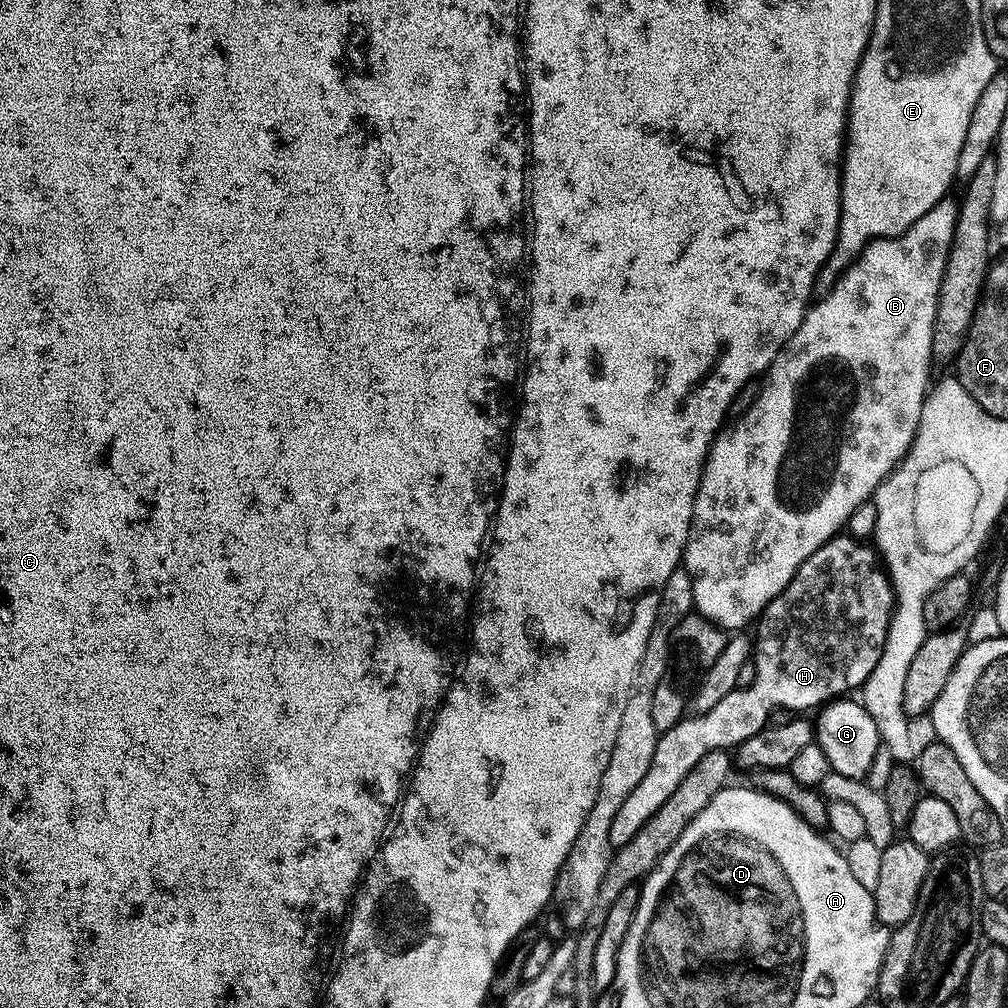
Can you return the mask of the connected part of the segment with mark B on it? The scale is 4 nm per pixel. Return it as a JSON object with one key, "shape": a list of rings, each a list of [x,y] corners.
{"shape":[[[945,198],[939,206],[930,210],[930,214],[926,214],[926,218],[922,218],[898,239],[873,240],[866,251],[845,270],[844,275],[831,285],[832,293],[821,304],[816,302],[809,307],[798,334],[794,334],[792,341],[781,350],[779,358],[763,377],[764,389],[761,390],[760,397],[753,402],[752,409],[733,428],[725,427],[712,443],[712,448],[708,451],[708,460],[704,463],[698,498],[694,502],[692,529],[682,564],[694,582],[695,611],[717,628],[723,628],[729,634],[736,634],[741,630],[748,630],[744,628],[750,627],[751,624],[753,627],[764,615],[770,602],[774,602],[774,598],[778,598],[778,594],[782,594],[782,590],[790,586],[801,566],[810,558],[814,558],[814,554],[818,554],[822,546],[841,535],[847,529],[853,514],[863,504],[869,503],[885,480],[904,463],[912,443],[916,440],[916,431],[920,429],[924,401],[928,399],[930,385],[933,383],[932,339],[936,333],[936,311],[940,305],[940,287],[948,269],[948,259],[952,253],[959,217],[957,201]]]}

